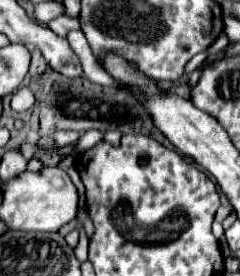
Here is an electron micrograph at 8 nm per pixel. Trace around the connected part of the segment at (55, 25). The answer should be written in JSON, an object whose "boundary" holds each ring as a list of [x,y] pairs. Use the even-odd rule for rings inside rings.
{"boundary":[[[58,16],[58,18],[54,18],[54,20],[48,22],[48,28],[50,28],[54,34],[58,34],[60,38],[66,38],[66,34],[68,34],[70,30],[80,30],[80,22],[78,22],[78,18]]]}

